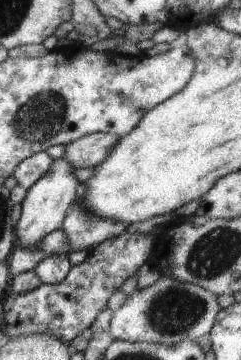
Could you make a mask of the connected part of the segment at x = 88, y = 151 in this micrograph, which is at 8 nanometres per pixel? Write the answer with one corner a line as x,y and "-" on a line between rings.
90,133
65,146
64,154
66,162
73,168
95,167
112,150
120,137
110,133

